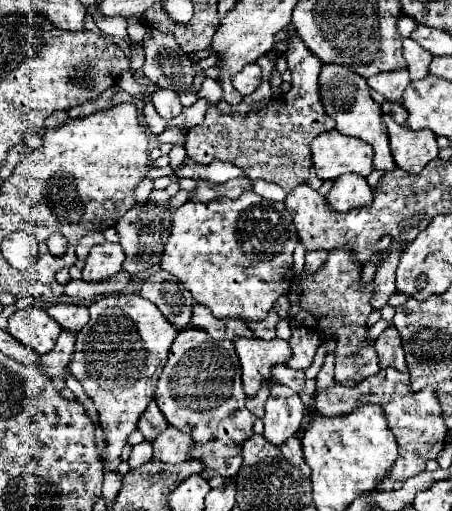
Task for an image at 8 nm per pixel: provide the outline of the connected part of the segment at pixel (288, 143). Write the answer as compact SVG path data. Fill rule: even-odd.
M288 24L290 44L286 50L288 70L292 72L292 88L284 94L282 100L272 100L266 110L250 112L250 114L224 114L216 106L210 106L206 118L200 126L190 128L186 132L186 152L198 164L210 164L214 160L230 162L242 168L244 176L250 180L268 180L284 188L284 192L292 192L296 186L306 184L308 172L312 166L312 154L308 150L308 142L316 138L316 134L324 134L332 130L336 124L330 116L326 116L324 106L318 94L318 74L322 68L322 60L314 56L308 48L302 46L296 30Z

